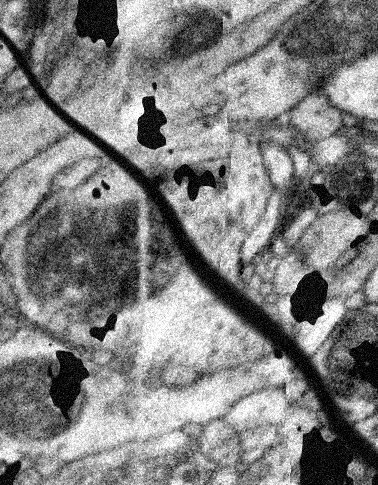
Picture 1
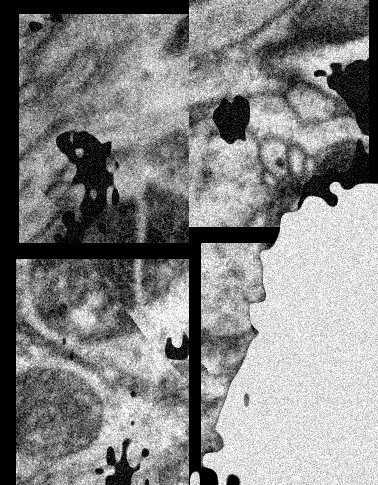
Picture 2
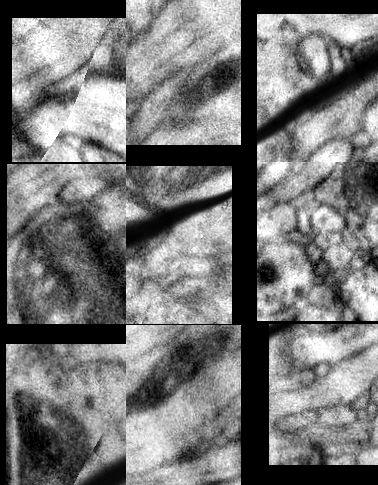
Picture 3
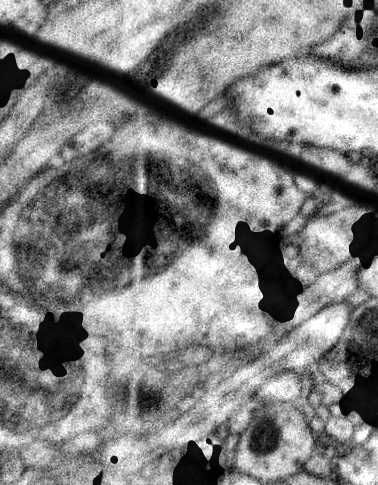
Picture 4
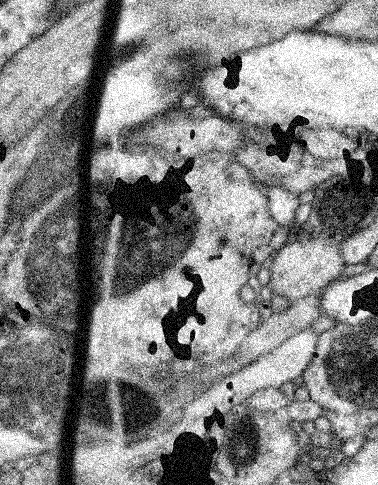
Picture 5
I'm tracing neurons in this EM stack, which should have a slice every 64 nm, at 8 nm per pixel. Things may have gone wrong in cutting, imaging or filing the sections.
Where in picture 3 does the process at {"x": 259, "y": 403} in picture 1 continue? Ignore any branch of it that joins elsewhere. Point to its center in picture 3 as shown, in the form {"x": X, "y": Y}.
{"x": 275, "y": 225}

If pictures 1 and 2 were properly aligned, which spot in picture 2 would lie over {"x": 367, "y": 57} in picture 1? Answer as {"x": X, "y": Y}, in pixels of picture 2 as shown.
{"x": 358, "y": 43}

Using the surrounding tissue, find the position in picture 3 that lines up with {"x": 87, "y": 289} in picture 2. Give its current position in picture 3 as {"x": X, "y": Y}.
{"x": 73, "y": 292}

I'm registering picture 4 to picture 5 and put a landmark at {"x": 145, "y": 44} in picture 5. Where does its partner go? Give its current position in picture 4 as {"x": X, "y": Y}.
{"x": 159, "y": 68}

